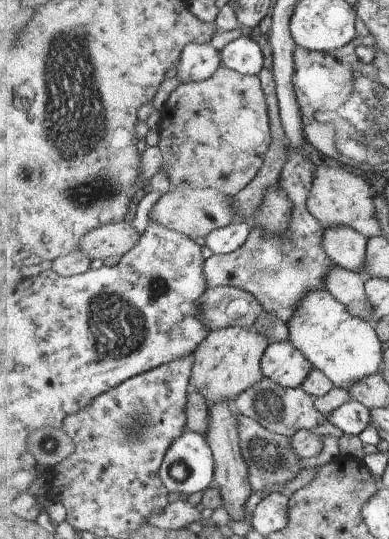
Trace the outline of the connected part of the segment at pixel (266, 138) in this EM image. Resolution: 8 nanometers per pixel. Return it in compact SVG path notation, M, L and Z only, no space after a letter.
M223 65L216 75L203 82L184 82L170 95L162 110L158 144L164 157L162 168L176 189L214 188L235 198L260 173L272 141L268 101L261 79Z

